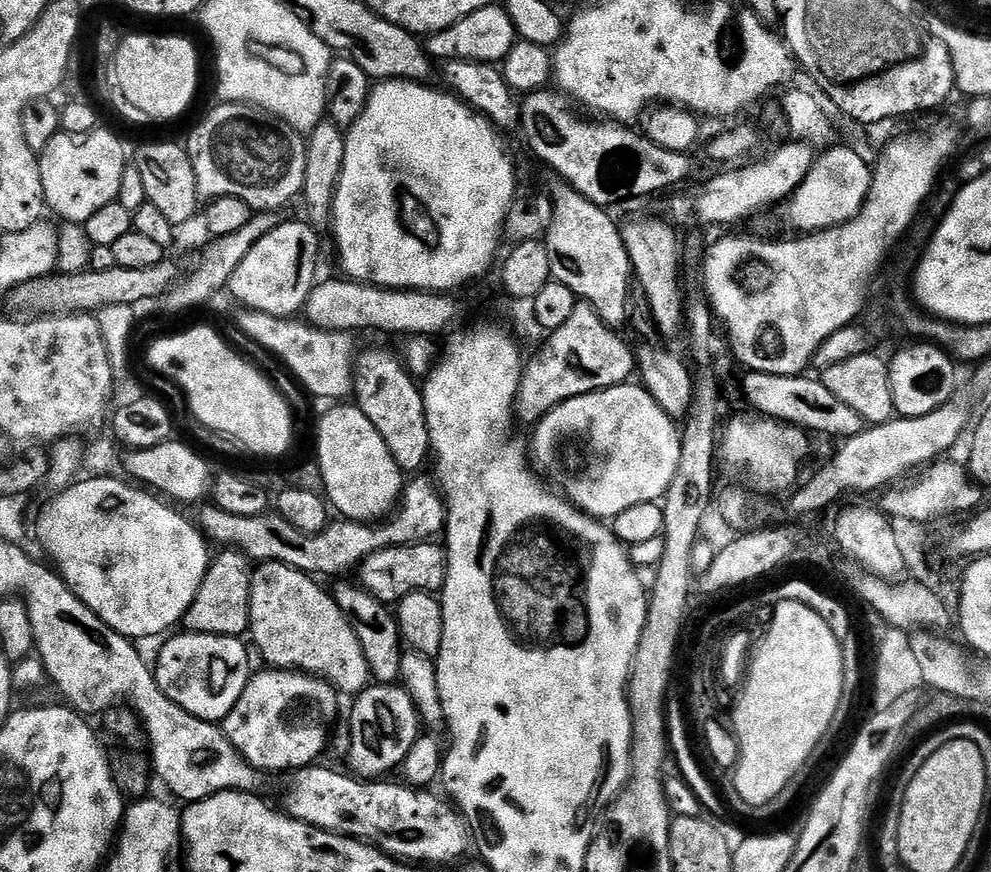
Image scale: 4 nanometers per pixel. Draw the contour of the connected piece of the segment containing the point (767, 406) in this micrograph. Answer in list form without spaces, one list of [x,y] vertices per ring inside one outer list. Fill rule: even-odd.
[[[751,370],[743,373],[740,380],[740,392],[749,404],[753,413],[769,420],[779,420],[785,424],[794,424],[797,428],[807,430],[809,433],[821,432],[824,436],[840,436],[847,438],[856,436],[864,431],[866,421],[858,414],[858,410],[850,410],[842,398],[830,394],[824,385],[823,379],[816,380],[809,374],[795,376],[779,376]]]

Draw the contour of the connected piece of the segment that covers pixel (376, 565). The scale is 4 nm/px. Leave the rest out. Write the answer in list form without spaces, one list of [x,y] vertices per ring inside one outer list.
[[[421,542],[394,545],[370,554],[359,565],[359,583],[374,598],[388,606],[395,605],[406,594],[411,592],[439,593],[444,586],[448,557],[445,549],[436,542]]]

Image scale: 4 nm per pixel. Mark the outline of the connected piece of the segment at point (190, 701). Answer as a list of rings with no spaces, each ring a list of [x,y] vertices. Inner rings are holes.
[[[185,631],[183,635],[163,641],[156,664],[154,660],[156,685],[182,710],[203,720],[223,722],[250,679],[245,641],[235,636],[207,636],[201,632]]]

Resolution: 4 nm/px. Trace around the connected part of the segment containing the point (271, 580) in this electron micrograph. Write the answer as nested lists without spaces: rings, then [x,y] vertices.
[[[269,560],[261,563],[253,571],[252,585],[250,586],[250,637],[256,643],[258,651],[264,655],[265,665],[276,670],[291,670],[303,672],[317,677],[325,684],[345,692],[349,698],[355,697],[364,691],[370,684],[370,673],[362,646],[358,637],[348,623],[342,610],[336,605],[332,594],[323,592],[311,575],[300,572],[298,569],[280,563],[279,560]]]

